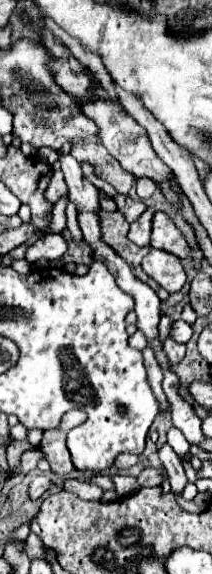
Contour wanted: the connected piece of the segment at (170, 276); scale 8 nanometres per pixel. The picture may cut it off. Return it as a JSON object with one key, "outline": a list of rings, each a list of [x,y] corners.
{"outline":[[[151,249],[145,255],[141,267],[151,279],[155,279],[169,293],[179,291],[185,283],[185,271],[183,271],[179,259],[173,257],[171,253],[167,253],[167,251],[163,253],[159,249]]]}

